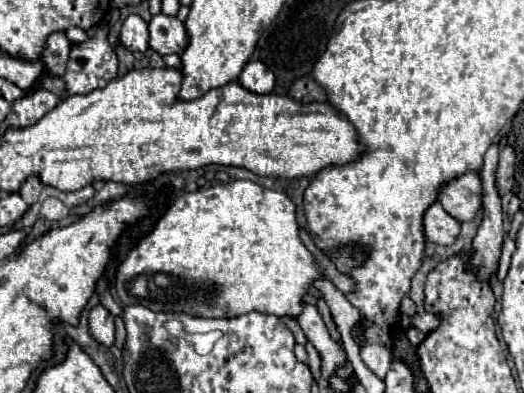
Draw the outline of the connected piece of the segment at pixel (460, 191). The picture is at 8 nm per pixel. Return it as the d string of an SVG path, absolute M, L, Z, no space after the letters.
M465 173L463 177L451 181L441 189L439 203L443 209L455 217L457 221L473 221L477 211L481 209L481 179L477 173Z

